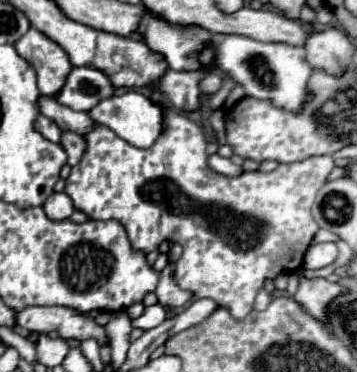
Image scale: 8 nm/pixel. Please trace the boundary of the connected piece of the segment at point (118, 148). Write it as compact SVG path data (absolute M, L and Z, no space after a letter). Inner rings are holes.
M165 109L163 131L149 149L131 147L109 127L99 123L95 123L95 129L85 133L83 139L87 141L87 149L79 165L71 167L63 189L71 197L75 209L83 211L89 219L121 221L133 249L145 253L157 249L165 239L181 243L183 255L175 263L177 285L193 291L193 299L209 297L219 307L227 307L235 319L243 319L253 309L253 299L265 279L275 279L281 271L295 271L303 265L303 255L319 229L311 215L311 205L335 167L333 157L323 155L279 165L271 173L253 171L241 173L239 177L219 175L207 167L203 129L183 113L171 109Z

